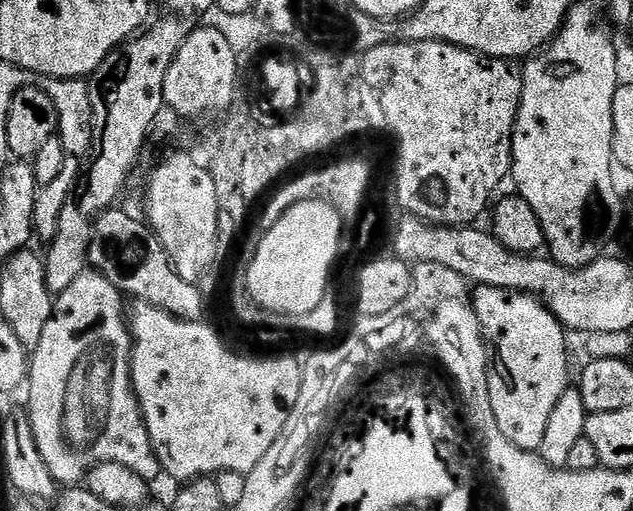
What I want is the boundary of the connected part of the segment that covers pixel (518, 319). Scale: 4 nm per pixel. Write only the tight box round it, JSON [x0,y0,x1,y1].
[472,286,571,452]

